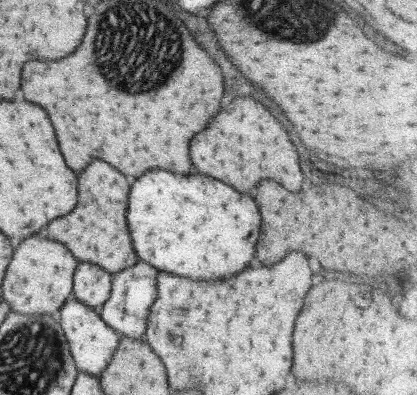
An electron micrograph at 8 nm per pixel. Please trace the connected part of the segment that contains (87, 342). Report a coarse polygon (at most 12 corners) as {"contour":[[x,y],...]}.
{"contour":[[73,297],[57,317],[78,371],[99,377],[121,335]]}

